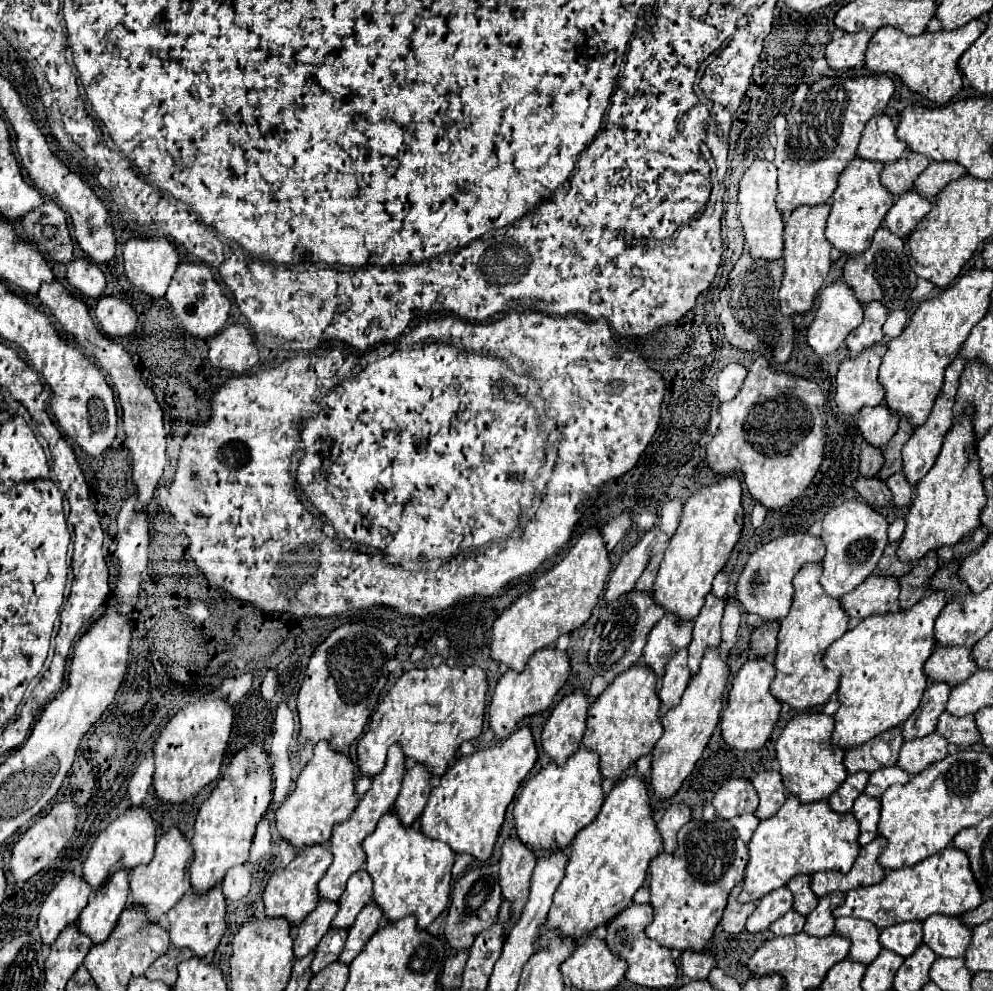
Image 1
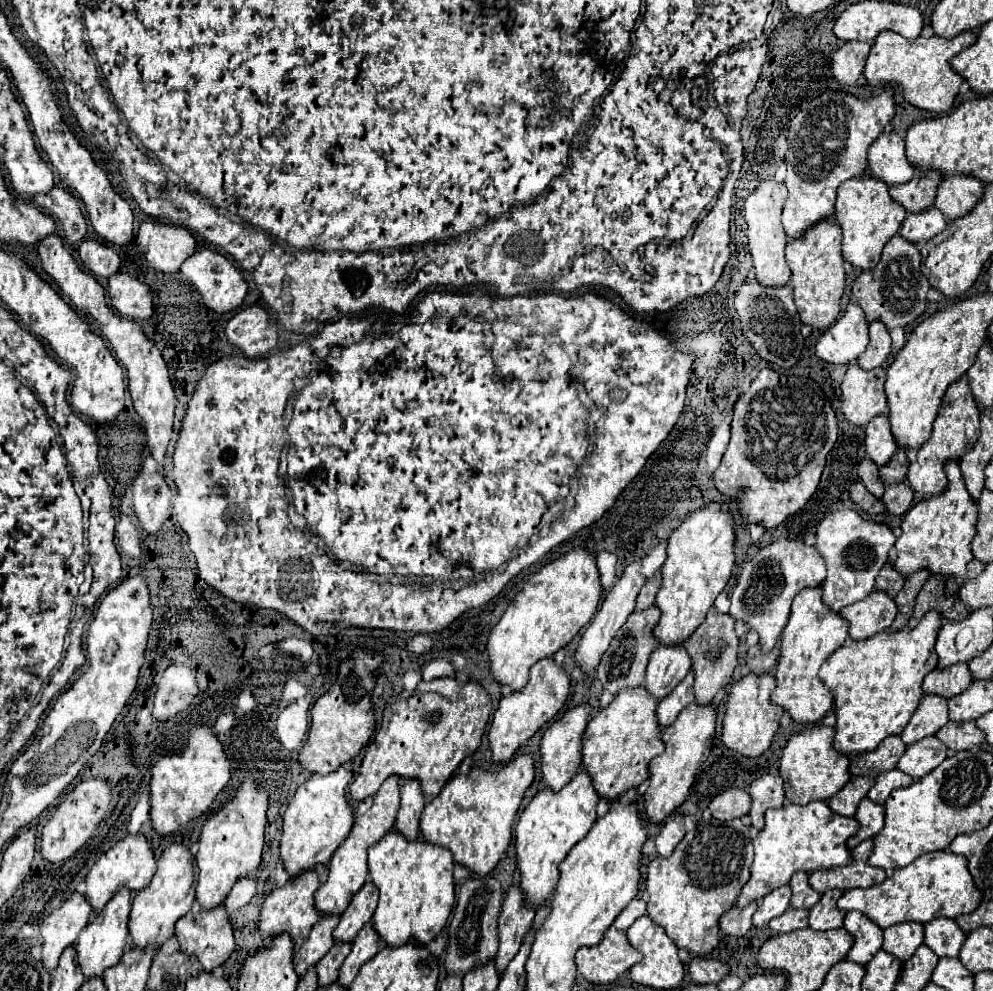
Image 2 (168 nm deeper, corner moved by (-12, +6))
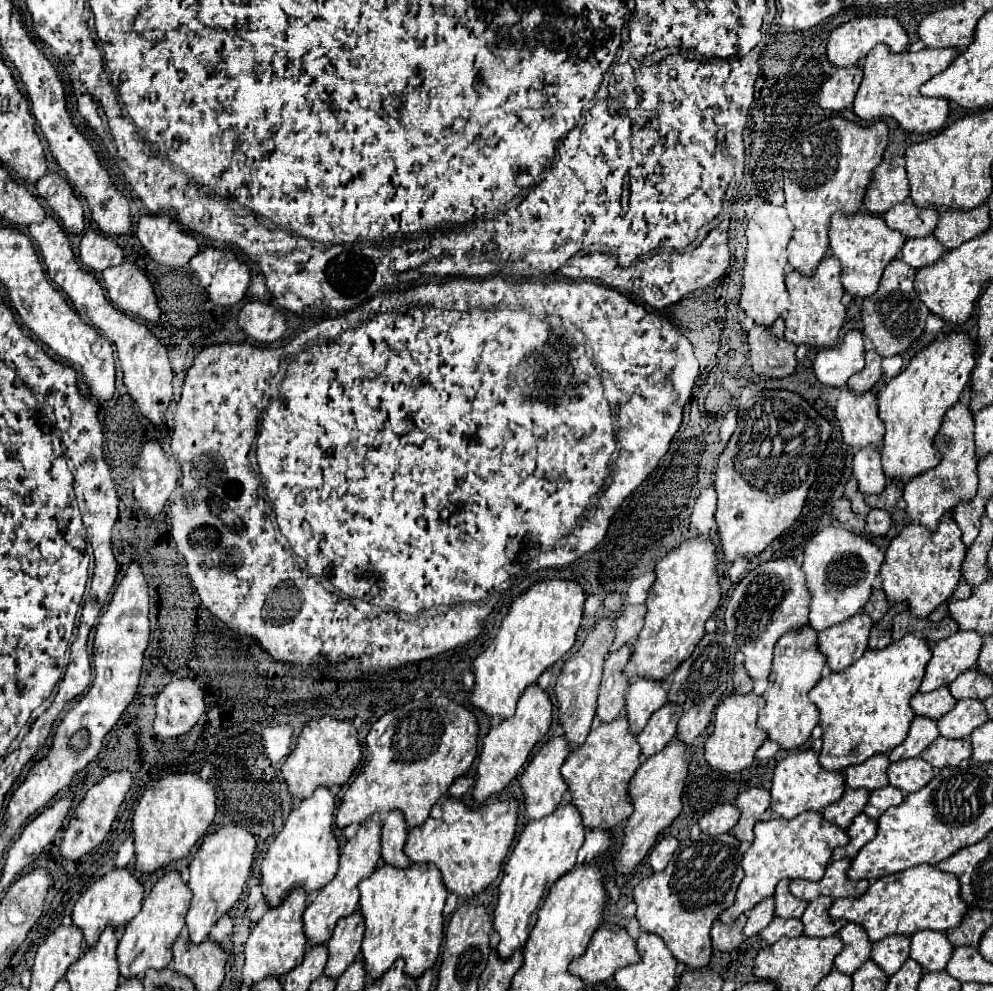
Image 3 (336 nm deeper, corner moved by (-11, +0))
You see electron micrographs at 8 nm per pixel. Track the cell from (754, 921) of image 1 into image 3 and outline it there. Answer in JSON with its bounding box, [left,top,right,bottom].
[742,898,774,938]

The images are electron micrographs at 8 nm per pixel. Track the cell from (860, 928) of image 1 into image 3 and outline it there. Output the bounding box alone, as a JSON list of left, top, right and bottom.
[834,922,872,974]

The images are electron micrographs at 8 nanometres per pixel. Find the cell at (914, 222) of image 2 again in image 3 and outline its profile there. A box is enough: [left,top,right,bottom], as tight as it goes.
[902,236,944,270]

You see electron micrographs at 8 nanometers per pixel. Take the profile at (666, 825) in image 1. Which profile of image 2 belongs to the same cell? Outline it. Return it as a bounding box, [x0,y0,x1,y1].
[655,814,685,858]

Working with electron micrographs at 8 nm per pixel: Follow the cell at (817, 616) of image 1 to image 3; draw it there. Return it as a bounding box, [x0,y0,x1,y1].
[758,626,826,750]

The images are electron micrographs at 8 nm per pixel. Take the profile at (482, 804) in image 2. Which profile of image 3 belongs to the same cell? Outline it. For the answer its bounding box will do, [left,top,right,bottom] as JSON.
[404,798,518,900]

